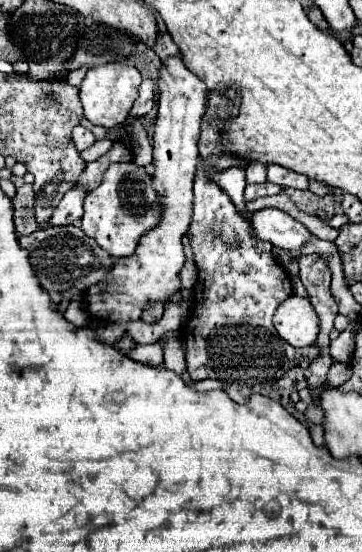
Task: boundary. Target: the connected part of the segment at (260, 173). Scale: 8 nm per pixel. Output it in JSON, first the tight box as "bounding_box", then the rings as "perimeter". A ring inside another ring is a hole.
{"bounding_box":[247,162,267,184],"perimeter":[[[255,162],[247,166],[247,184],[259,184],[259,182],[266,181],[266,167],[267,164]]]}

